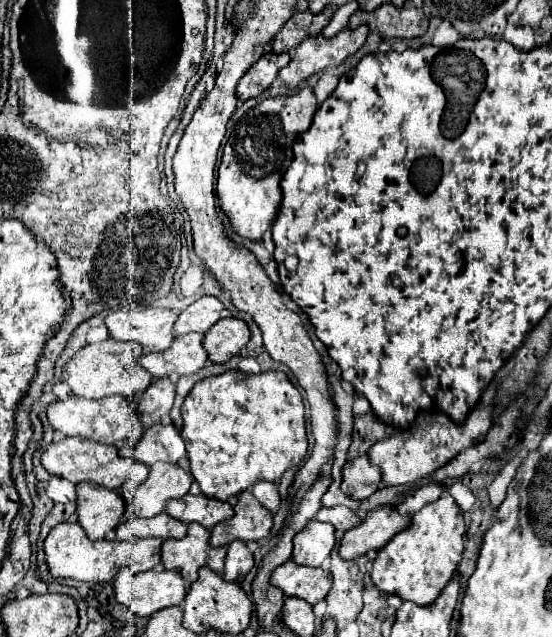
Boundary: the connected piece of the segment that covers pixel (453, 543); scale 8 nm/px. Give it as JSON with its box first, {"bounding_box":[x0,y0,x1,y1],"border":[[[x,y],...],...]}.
{"bounding_box":[370,489,464,605],"border":[[[444,489],[438,501],[428,503],[418,513],[414,513],[412,525],[394,535],[386,543],[386,547],[378,551],[378,557],[374,559],[370,571],[372,583],[384,593],[398,595],[400,599],[412,601],[416,605],[434,603],[434,599],[458,569],[464,551],[464,533],[464,515],[452,495]]]}

